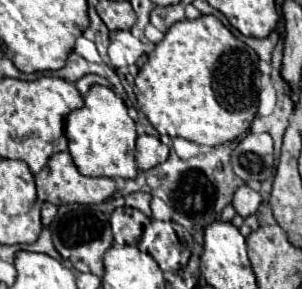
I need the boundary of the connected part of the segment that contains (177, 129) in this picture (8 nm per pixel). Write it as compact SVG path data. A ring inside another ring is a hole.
M200 16L196 20L180 20L162 42L148 54L148 62L136 76L136 98L140 110L146 114L150 124L170 138L186 138L202 146L218 146L232 142L236 136L246 132L258 114L258 90L254 86L254 74L258 70L258 56L252 48L240 42L216 16Z

